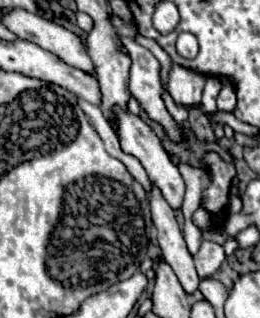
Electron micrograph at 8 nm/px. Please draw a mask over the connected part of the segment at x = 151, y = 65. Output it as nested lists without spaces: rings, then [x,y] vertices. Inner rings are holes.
[[[121,38],[125,48],[129,48],[131,56],[131,82],[129,90],[131,96],[139,102],[141,110],[147,112],[147,116],[155,122],[159,122],[171,142],[183,142],[185,130],[177,126],[173,116],[169,114],[165,100],[163,100],[163,82],[161,82],[161,64],[159,60],[143,46],[129,38]]]

